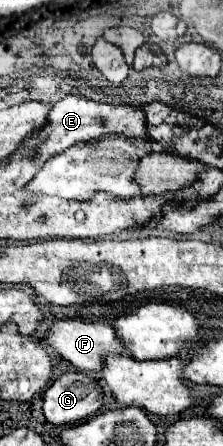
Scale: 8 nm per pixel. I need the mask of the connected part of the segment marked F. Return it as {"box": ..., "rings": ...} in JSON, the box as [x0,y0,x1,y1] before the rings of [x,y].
{"box":[48,320,126,372],"rings":[[[60,320],[50,328],[48,344],[68,362],[72,362],[82,372],[100,372],[102,358],[106,354],[126,354],[124,342],[118,338],[116,330],[108,324],[86,324],[78,320]]]}

